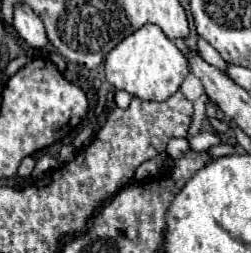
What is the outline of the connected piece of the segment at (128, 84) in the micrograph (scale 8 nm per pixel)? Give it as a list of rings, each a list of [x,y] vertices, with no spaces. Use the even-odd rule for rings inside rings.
[[[145,24],[123,42],[119,42],[105,58],[105,76],[117,88],[141,100],[163,102],[171,98],[187,76],[187,58],[177,44],[169,40],[155,24]]]

